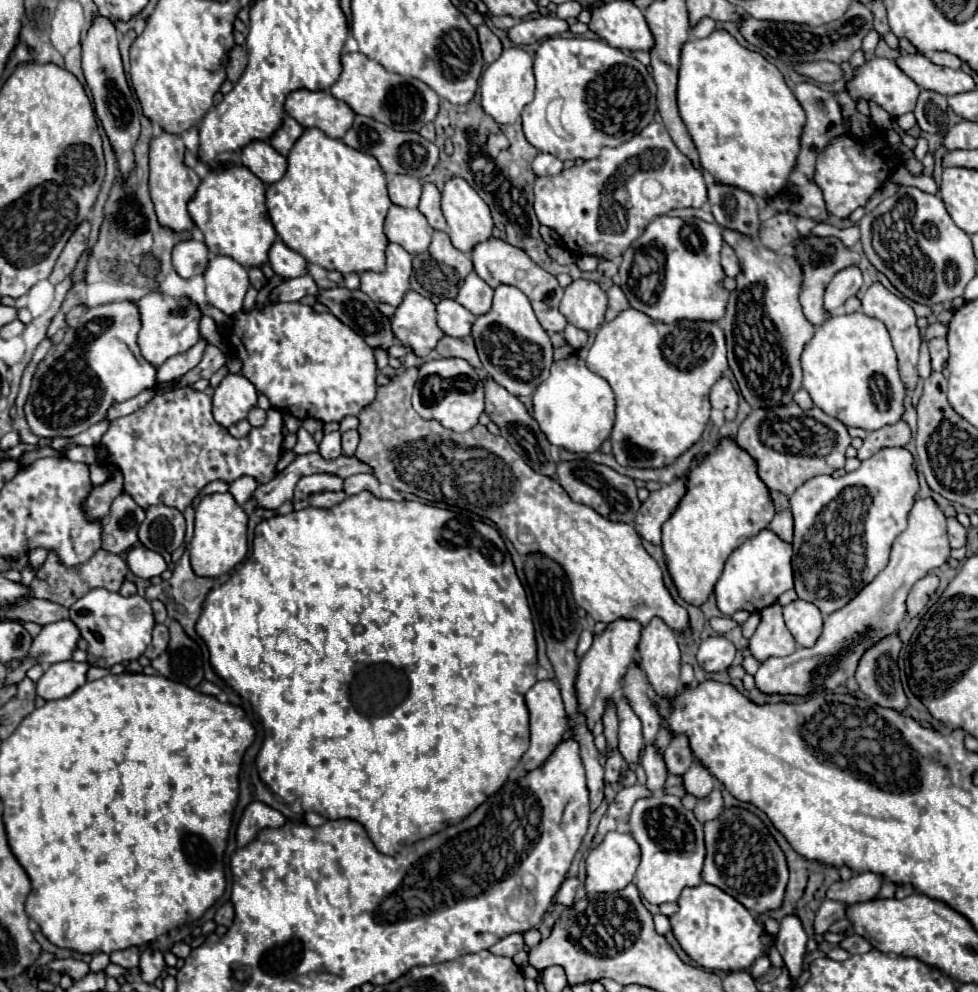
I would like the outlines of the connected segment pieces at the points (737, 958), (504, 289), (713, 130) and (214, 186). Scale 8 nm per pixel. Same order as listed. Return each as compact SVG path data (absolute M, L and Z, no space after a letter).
M701 883L683 889L677 905L677 913L669 917L673 935L689 959L707 971L743 971L751 967L755 959L767 955L775 941L775 937L765 931L763 923L759 923L737 899L715 885Z
M513 285L495 287L493 305L487 313L479 315L471 327L475 347L483 369L511 395L531 395L547 377L553 363L553 347L549 335L537 321L529 299Z
M715 29L705 39L687 41L681 47L679 59L677 105L681 119L699 151L701 167L709 171L715 181L735 185L757 197L771 197L789 183L789 175L799 155L799 137L805 113L799 101L795 101L795 95L787 87L779 69L761 53L745 49L725 29Z
M221 163L211 167L207 177L191 197L187 211L201 229L205 245L213 255L229 255L243 267L261 267L277 233L265 207L265 185L247 167L237 163Z

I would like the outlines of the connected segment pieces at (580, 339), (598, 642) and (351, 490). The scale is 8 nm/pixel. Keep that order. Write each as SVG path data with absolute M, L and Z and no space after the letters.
M567 325L561 335L567 341L567 345L573 347L573 349L581 349L587 343L587 339L589 339L589 335L585 331L581 331L581 329L573 327L573 325Z
M617 619L617 621L609 623L601 635L595 635L591 649L583 655L575 687L577 687L579 711L587 717L589 727L593 727L595 721L599 721L603 717L607 701L613 697L613 693L617 693L621 689L621 679L623 679L631 659L637 653L639 633L641 633L641 625L637 621Z
M359 473L359 475L351 475L343 481L343 491L347 495L355 495L361 491L369 491L375 497L379 497L379 481L375 475L367 475L367 473Z

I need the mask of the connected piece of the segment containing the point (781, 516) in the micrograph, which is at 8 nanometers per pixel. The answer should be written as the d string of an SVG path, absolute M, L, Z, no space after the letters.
M783 509L779 513L775 513L773 521L769 523L769 527L783 539L783 541L793 541L793 517L791 511Z

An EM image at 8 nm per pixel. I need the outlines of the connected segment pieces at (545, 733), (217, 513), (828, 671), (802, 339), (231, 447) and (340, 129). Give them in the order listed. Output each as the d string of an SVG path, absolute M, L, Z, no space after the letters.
M543 679L537 681L527 693L525 693L525 703L529 707L529 715L531 715L531 745L527 749L527 753L523 755L523 765L527 771L537 769L539 765L543 765L543 761L555 751L555 747L561 743L563 733L567 729L567 717L565 717L565 707L563 707L563 699L561 699L561 691L555 679Z
M231 493L205 495L195 511L195 535L189 545L191 567L201 577L221 577L247 555L247 515Z
M917 497L907 517L907 529L893 541L887 567L843 609L823 619L823 631L813 647L797 647L795 653L787 657L771 657L761 663L755 673L755 687L765 695L777 693L807 697L811 693L833 691L835 687L843 685L849 677L855 675L859 659L867 649L871 649L871 645L879 643L891 633L897 633L901 621L907 617L905 599L911 585L935 567L947 563L949 551L951 547L947 541L947 523L943 511L935 499Z
M733 229L723 231L723 243L735 249L741 263L737 289L731 293L725 317L721 319L729 367L735 373L741 395L753 409L787 405L793 393L801 389L803 373L799 357L815 333L815 327L805 319L799 305L801 265L795 257L781 257L757 239L735 233Z
M181 387L157 395L143 409L109 423L101 445L109 449L107 461L123 471L125 493L139 507L147 509L163 503L185 511L211 481L221 479L231 483L241 475L251 475L257 483L267 483L275 477L275 465L281 457L283 413L269 409L265 425L253 427L243 439L235 439L213 419L211 399L211 387L205 391Z
M297 89L289 93L285 99L285 113L299 121L299 125L305 129L317 127L335 139L341 139L347 133L355 117L351 107L335 99L331 93L309 89Z

